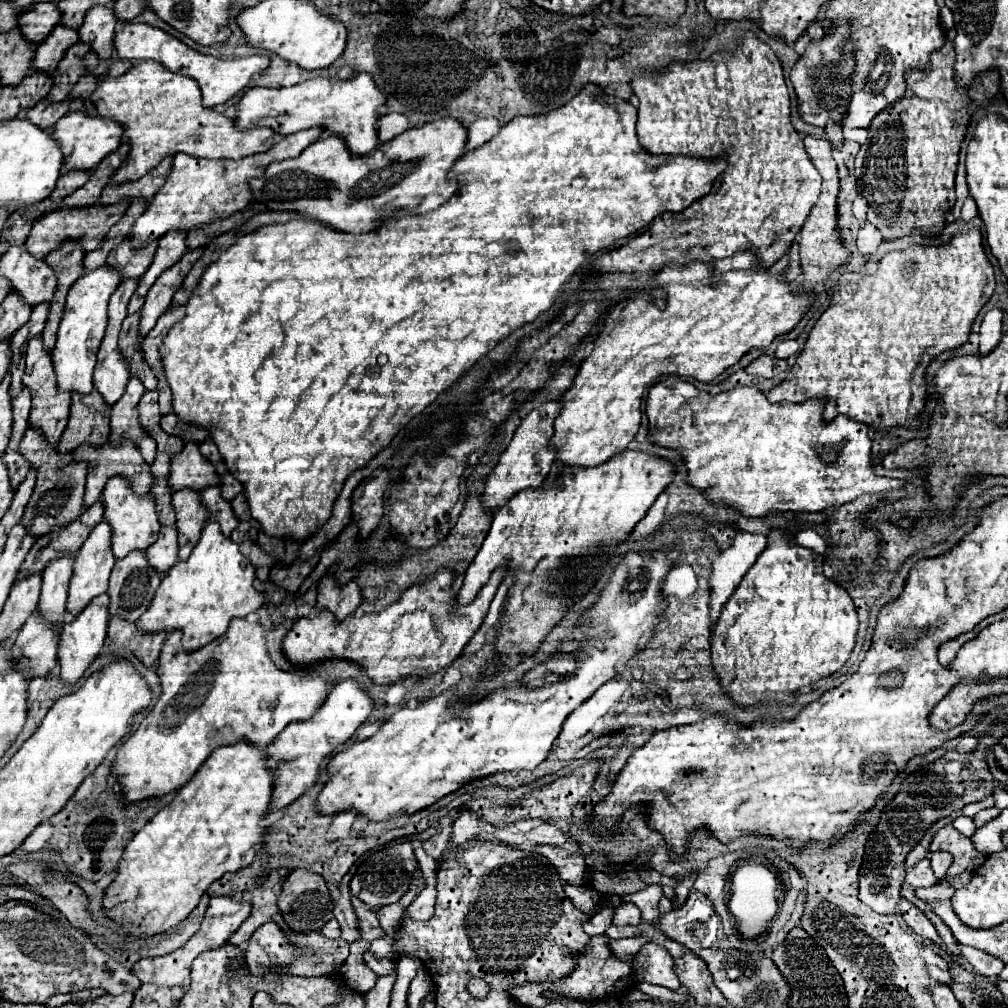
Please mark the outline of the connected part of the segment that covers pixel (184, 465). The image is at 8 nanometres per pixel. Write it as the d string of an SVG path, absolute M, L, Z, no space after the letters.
M188 442L180 454L174 454L170 458L170 476L168 476L170 492L178 492L182 488L202 492L204 488L218 484L220 478L214 472L214 466L200 454L198 444Z

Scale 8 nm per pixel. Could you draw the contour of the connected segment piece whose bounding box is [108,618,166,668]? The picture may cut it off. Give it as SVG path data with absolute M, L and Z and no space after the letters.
M120 618L108 620L108 640L110 650L128 650L134 658L138 658L146 668L152 668L160 656L162 644L166 640L166 632L156 634L140 634L134 624L128 624Z

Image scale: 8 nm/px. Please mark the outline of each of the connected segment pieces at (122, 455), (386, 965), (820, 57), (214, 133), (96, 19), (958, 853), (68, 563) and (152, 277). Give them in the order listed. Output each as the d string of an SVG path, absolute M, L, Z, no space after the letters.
M120 440L120 444L104 444L100 448L90 448L80 446L74 450L74 462L88 462L88 478L86 478L86 494L84 494L84 508L90 508L96 500L100 500L100 494L106 486L106 482L114 476L122 476L128 480L130 488L138 494L144 496L148 494L150 486L152 486L152 476L150 476L150 466L144 464L140 452L136 452L136 448L132 448L132 444L128 444L128 440Z
M366 952L366 964L368 968L372 968L372 972L376 972L378 976L384 976L384 974L390 974L394 970L394 962L384 958L384 960L378 960L374 958L370 952Z
M842 24L834 28L830 34L826 34L820 42L810 42L806 52L798 58L790 72L790 80L798 96L798 112L806 124L818 128L826 128L828 120L842 124L848 112L848 102L852 98L850 82L856 68L854 46L852 42L848 42L848 34L850 34L848 24Z
M154 60L138 62L128 70L128 74L118 76L116 80L100 82L90 96L90 102L96 106L100 116L124 128L124 136L130 144L130 154L114 172L110 180L112 184L140 180L166 156L176 156L180 152L194 158L240 160L266 152L276 136L270 128L250 128L244 132L236 130L234 120L202 106L200 88L192 78L168 72Z
M94 6L86 12L84 24L78 28L80 42L90 44L92 52L96 52L98 58L106 60L114 54L114 34L116 34L118 18L114 16L112 8L106 6Z
M952 824L944 826L942 830L938 830L938 834L934 836L932 840L932 846L930 846L932 852L938 852L938 850L946 850L954 856L954 861L950 868L947 870L947 876L956 876L962 873L964 870L974 870L978 868L980 864L984 864L986 856L980 854L968 836L960 834L956 828L952 828Z
M66 556L48 564L42 574L42 594L38 602L40 616L50 624L64 624L66 614L66 598L68 598L68 584L72 576L74 556Z
M170 232L168 236L162 236L158 240L158 250L154 254L154 260L152 260L150 268L138 280L136 294L138 296L146 296L148 290L152 288L152 284L156 282L156 278L166 268L174 266L180 260L180 256L184 256L184 252L188 252L188 248L186 248L186 232Z

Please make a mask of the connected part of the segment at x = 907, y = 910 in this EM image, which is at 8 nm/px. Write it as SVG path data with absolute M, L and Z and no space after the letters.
M905 899L899 902L903 919L907 925L918 935L921 935L931 941L936 941L939 938L935 927L929 919L915 905Z

